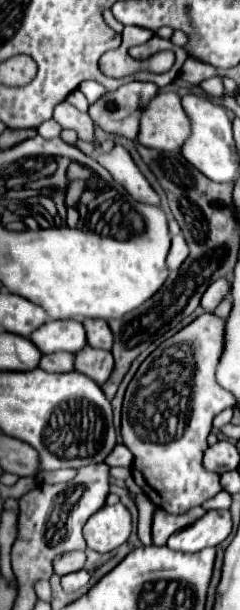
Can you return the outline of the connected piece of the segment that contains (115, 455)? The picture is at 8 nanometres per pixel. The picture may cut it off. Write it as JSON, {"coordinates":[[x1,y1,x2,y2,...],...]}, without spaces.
{"coordinates":[[117,445,113,449,113,453,109,453,109,457,105,459,105,463,109,467,131,467,133,455,131,455,131,451,125,445]]}

